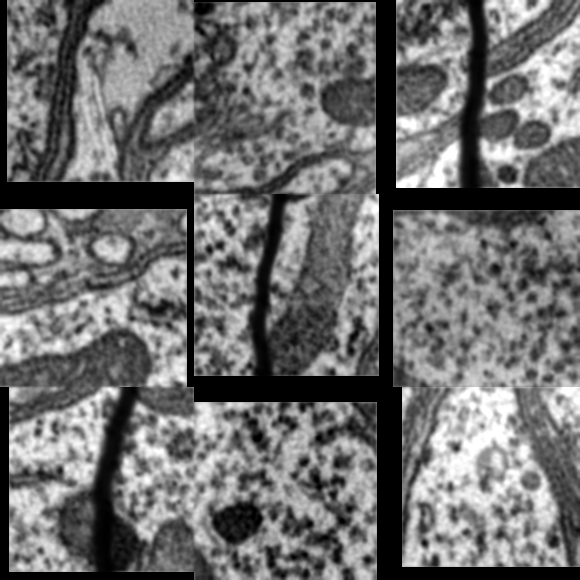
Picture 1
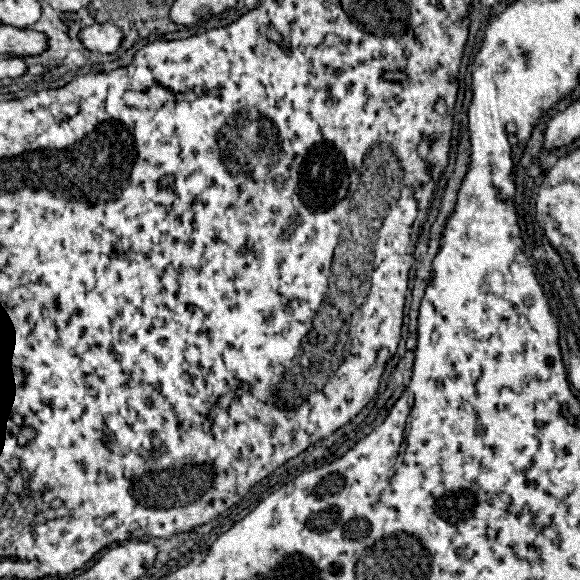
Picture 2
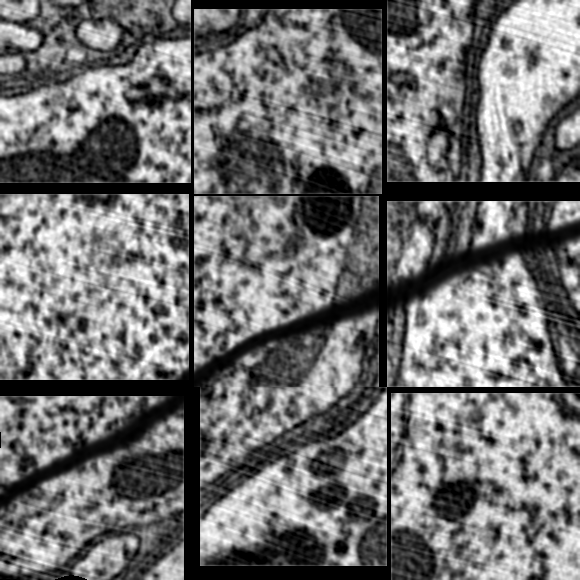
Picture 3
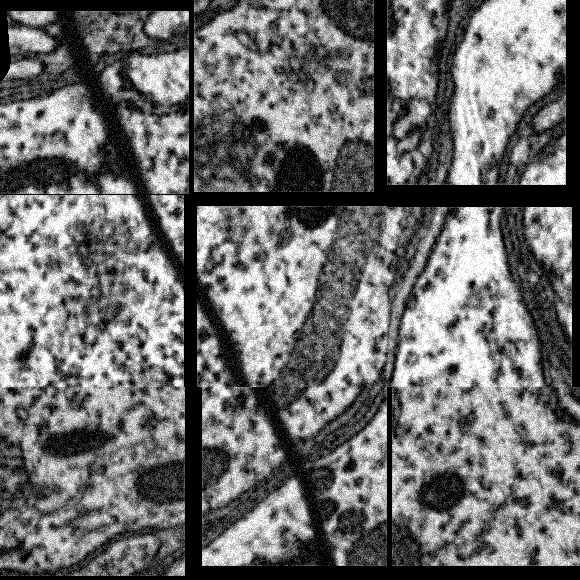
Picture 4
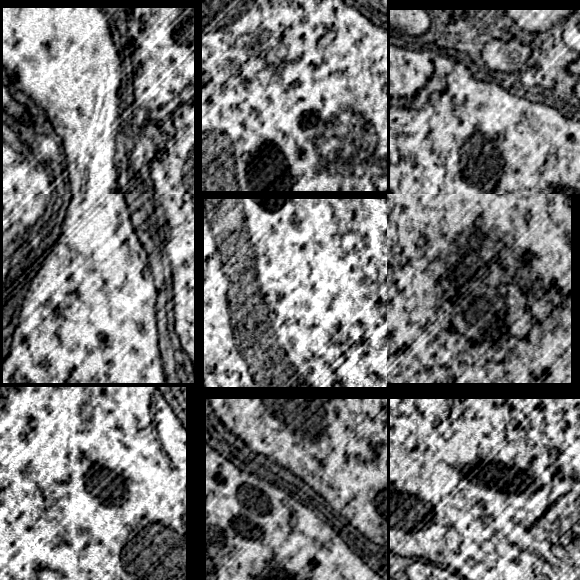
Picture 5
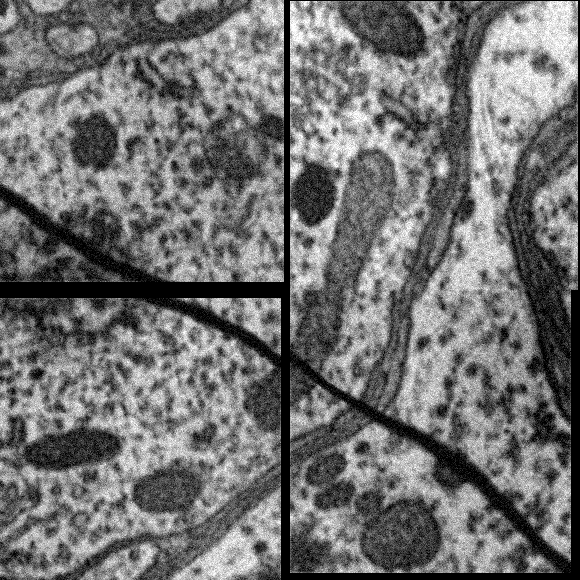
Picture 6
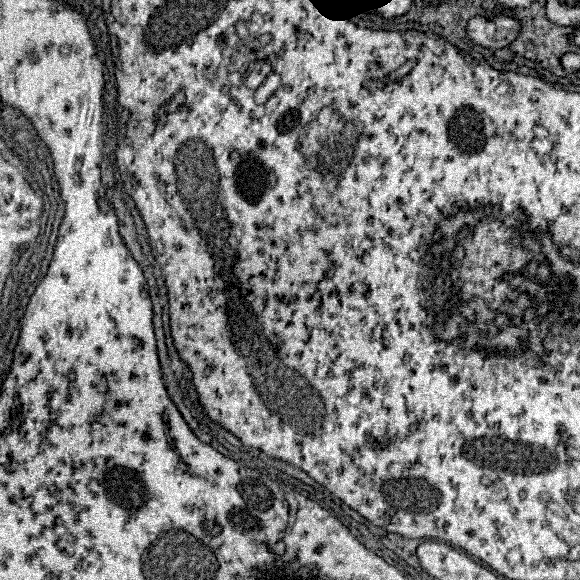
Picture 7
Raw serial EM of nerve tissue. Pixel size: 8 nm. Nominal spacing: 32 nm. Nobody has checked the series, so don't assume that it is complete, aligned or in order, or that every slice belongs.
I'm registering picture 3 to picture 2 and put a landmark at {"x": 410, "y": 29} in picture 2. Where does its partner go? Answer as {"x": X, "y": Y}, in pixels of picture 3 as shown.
{"x": 414, "y": 25}

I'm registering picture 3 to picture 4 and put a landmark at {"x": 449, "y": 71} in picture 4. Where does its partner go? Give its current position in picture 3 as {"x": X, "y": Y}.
{"x": 476, "y": 77}

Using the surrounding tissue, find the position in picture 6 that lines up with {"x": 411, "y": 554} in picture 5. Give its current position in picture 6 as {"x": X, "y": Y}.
{"x": 153, "y": 533}

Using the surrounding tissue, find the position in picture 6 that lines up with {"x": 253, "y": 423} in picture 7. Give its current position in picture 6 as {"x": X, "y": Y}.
{"x": 323, "y": 404}

